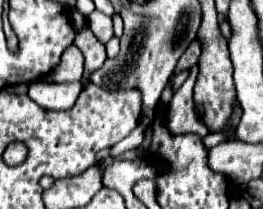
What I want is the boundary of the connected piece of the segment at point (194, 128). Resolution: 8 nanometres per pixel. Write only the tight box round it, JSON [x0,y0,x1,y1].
[166,68,210,136]

